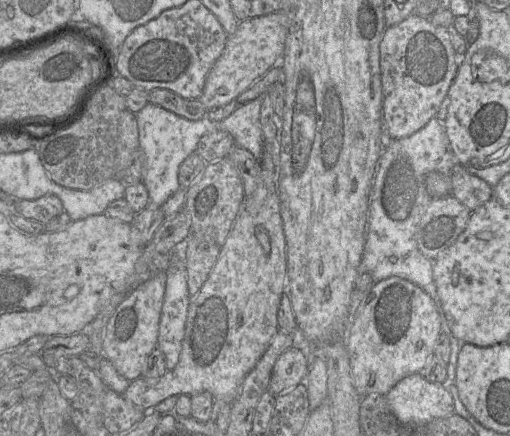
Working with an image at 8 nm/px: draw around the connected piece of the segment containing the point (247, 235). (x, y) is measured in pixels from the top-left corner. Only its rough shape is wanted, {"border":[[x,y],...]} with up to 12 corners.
{"border":[[276,166],[242,201],[146,409],[233,402],[278,333],[287,255]]}

